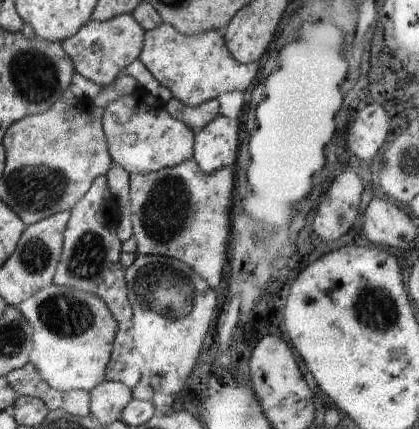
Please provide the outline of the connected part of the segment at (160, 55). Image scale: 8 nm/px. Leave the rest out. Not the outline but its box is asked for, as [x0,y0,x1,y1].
[138,22,259,107]

